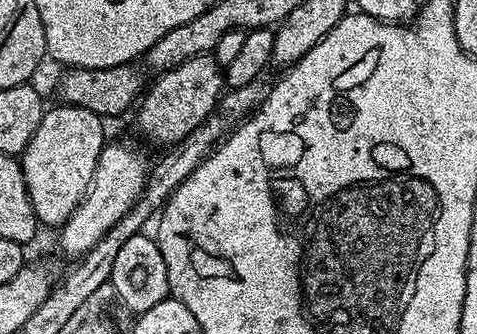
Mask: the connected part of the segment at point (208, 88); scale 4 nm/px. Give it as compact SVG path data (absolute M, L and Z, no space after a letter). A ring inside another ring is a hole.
M212 54L194 56L178 64L178 68L163 71L157 78L160 79L153 86L151 83L139 99L136 122L150 141L157 142L161 148L169 148L212 117L212 109L220 101L226 83L222 67Z

